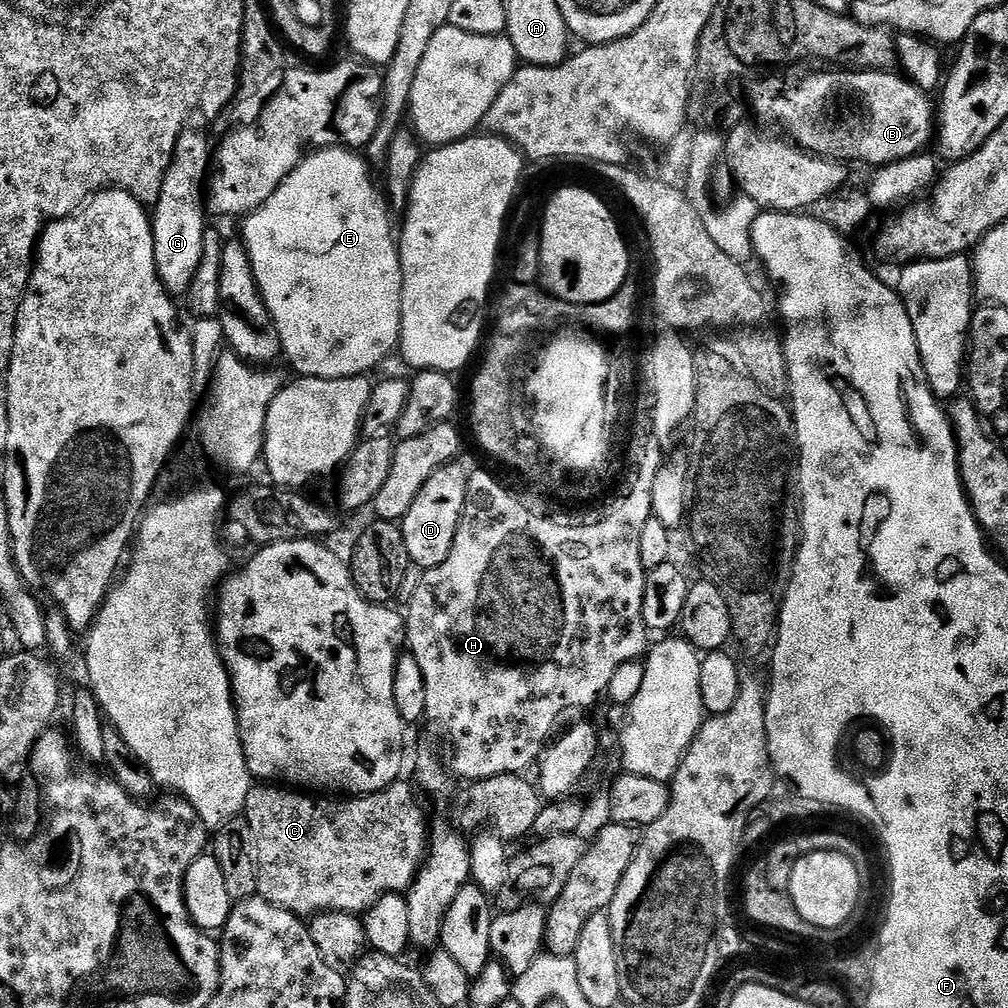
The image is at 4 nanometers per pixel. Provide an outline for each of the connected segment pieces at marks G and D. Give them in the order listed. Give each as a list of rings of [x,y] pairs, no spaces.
[[[185,130],[176,143],[176,156],[168,167],[160,201],[154,205],[150,216],[158,278],[173,298],[187,297],[192,289],[194,274],[198,274],[204,258],[204,236],[210,230],[206,215],[206,181],[214,164],[214,148],[208,145],[202,133],[192,131]]]
[[[460,462],[448,463],[437,469],[410,506],[409,512],[399,521],[408,559],[415,567],[427,570],[446,562],[454,546],[454,534],[464,516],[469,475],[469,469],[464,469]]]

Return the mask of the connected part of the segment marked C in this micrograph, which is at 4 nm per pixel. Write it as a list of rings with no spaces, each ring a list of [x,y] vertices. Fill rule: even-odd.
[[[397,782],[380,792],[371,792],[369,796],[358,796],[355,798],[320,798],[309,794],[304,790],[289,790],[284,786],[253,786],[246,798],[246,806],[243,815],[250,826],[250,834],[254,838],[256,847],[256,877],[258,878],[257,893],[263,900],[278,906],[282,910],[290,910],[295,916],[301,918],[312,918],[322,912],[351,912],[353,914],[366,914],[378,901],[388,892],[407,893],[412,887],[412,882],[428,854],[428,842],[430,839],[430,819],[424,813],[420,805],[421,797],[417,789],[411,783]]]

